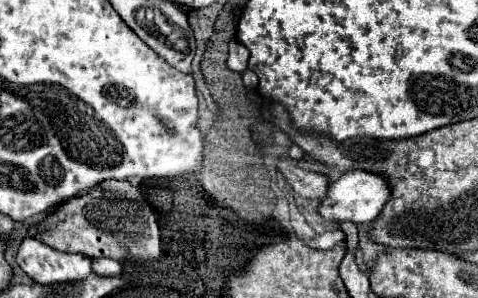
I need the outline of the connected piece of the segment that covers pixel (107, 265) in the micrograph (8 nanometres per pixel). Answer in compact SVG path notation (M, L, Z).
M101 258L93 262L93 272L101 278L111 278L111 276L121 276L121 264L111 258Z

